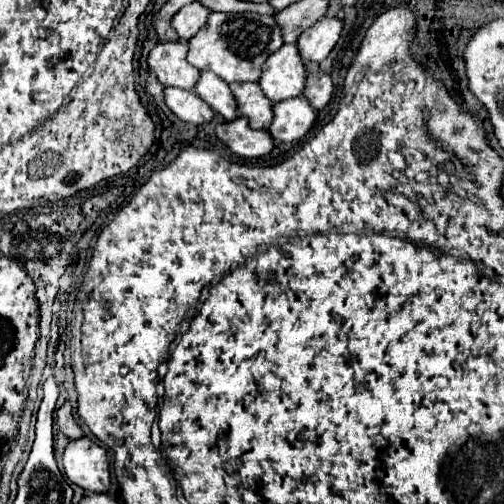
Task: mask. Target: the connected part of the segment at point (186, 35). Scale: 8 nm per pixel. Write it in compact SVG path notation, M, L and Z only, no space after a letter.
M193 1L189 5L185 5L175 17L173 17L173 29L177 31L177 35L187 41L191 37L197 35L197 31L207 23L209 17L209 9L205 5L201 5L199 1Z

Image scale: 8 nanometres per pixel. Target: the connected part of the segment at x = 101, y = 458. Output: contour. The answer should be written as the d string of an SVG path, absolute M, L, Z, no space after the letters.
M87 437L69 441L63 453L63 467L67 479L89 493L107 493L111 487L107 451Z

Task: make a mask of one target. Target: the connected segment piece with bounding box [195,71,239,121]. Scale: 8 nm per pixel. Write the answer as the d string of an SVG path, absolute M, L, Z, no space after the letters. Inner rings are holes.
M211 71L201 73L201 79L199 79L195 91L199 93L199 97L203 101L207 101L227 121L233 121L239 117L237 101L235 101L235 95L231 93L229 85L225 81L221 81L217 75L213 75Z

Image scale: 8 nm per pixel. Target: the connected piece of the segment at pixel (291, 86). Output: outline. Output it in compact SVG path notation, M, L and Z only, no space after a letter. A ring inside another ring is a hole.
M285 43L279 51L267 57L259 85L273 103L299 97L303 93L305 65L295 43Z

